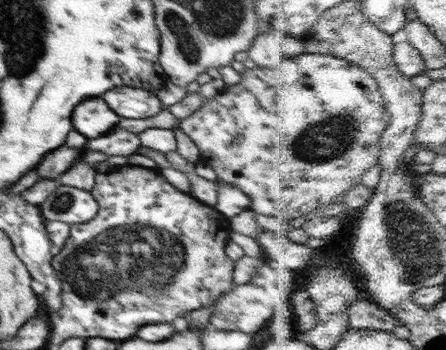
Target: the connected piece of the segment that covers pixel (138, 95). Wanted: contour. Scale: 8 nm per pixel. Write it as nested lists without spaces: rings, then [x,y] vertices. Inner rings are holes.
[[[118,87],[102,94],[108,106],[124,118],[145,119],[166,108],[152,92],[132,87]]]

